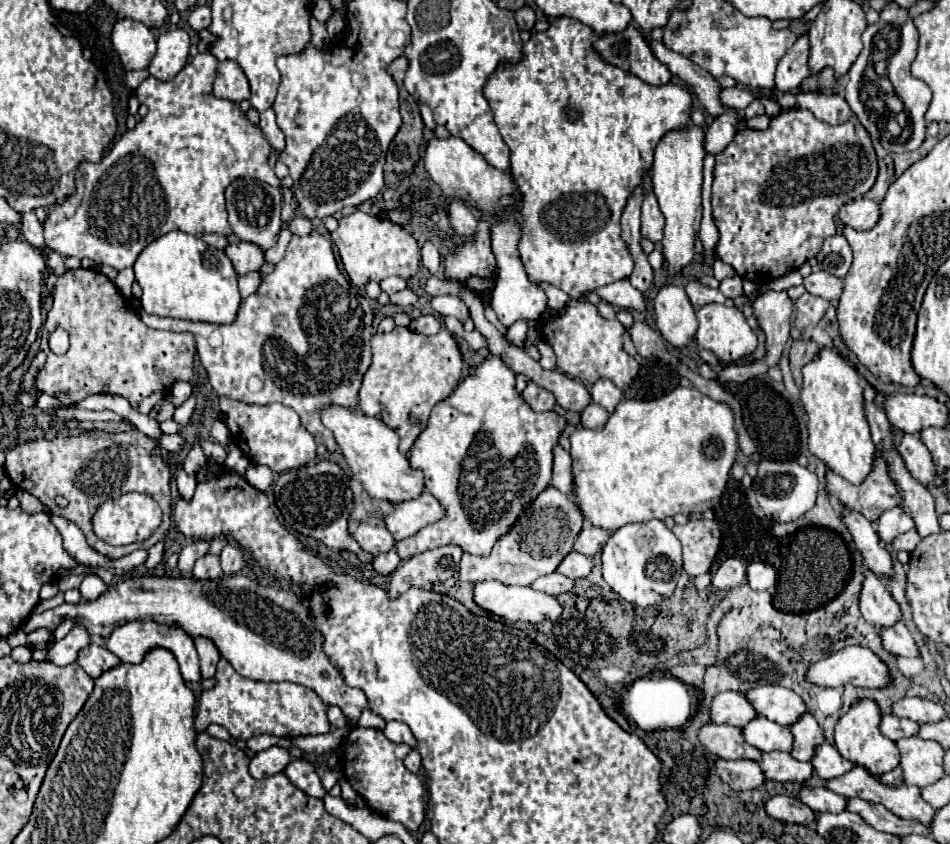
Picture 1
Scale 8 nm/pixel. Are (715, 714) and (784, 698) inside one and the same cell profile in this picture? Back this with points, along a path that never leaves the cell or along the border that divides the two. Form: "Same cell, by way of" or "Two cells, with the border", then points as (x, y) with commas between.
Two cells, with the border (743, 692), (745, 698), (750, 702), (750, 705), (752, 705), (753, 710), (756, 711), (757, 716)

